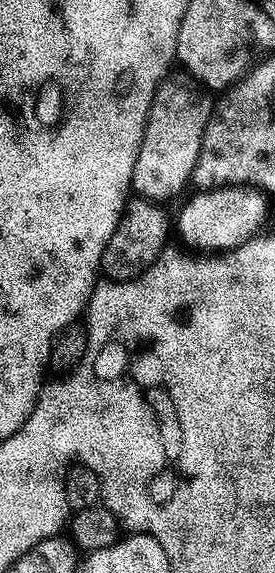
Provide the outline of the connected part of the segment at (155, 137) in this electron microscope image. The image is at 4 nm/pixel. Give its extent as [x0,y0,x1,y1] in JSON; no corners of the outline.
[130,82,212,205]

